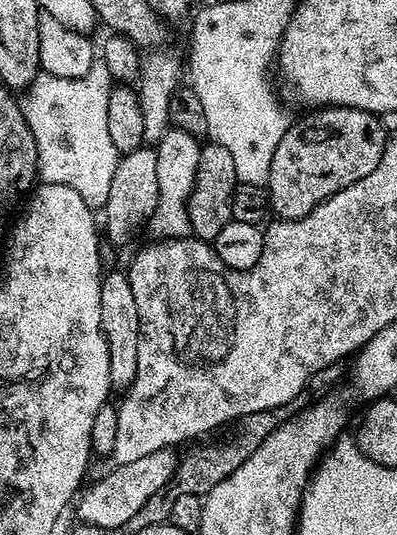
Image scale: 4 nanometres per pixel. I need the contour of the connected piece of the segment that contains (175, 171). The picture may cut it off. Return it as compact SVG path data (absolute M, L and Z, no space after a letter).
M171 127L153 148L157 159L157 207L150 217L149 230L159 241L181 239L191 230L187 202L195 184L201 143L196 136Z

